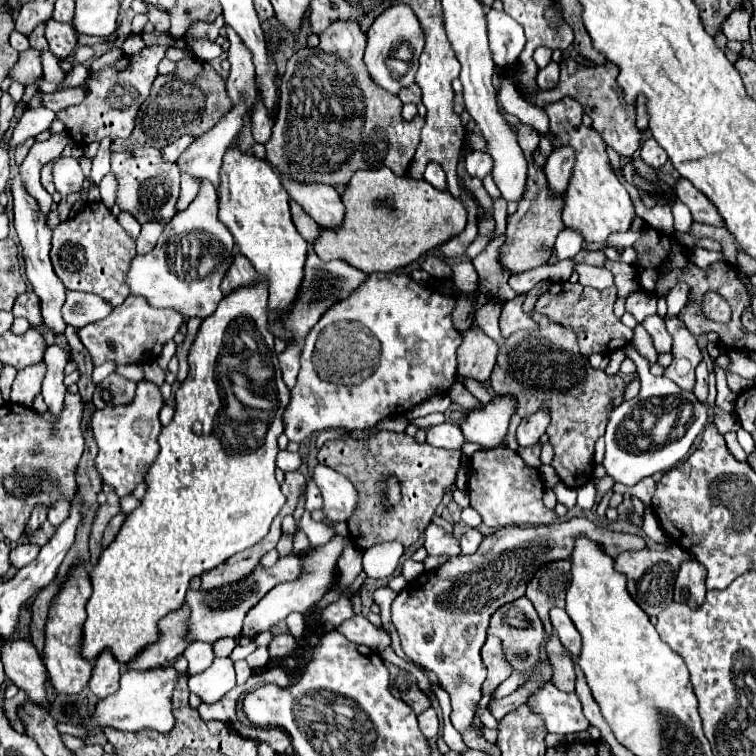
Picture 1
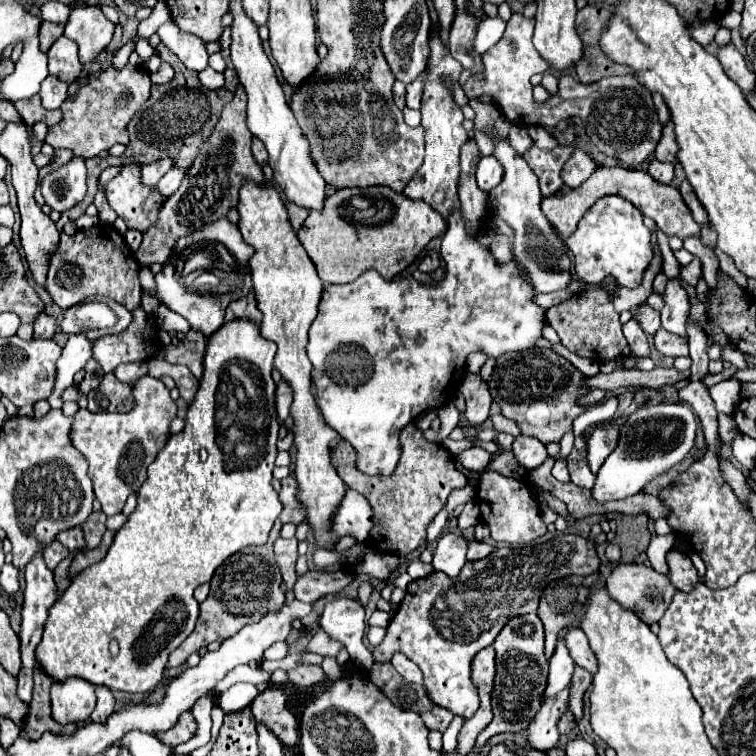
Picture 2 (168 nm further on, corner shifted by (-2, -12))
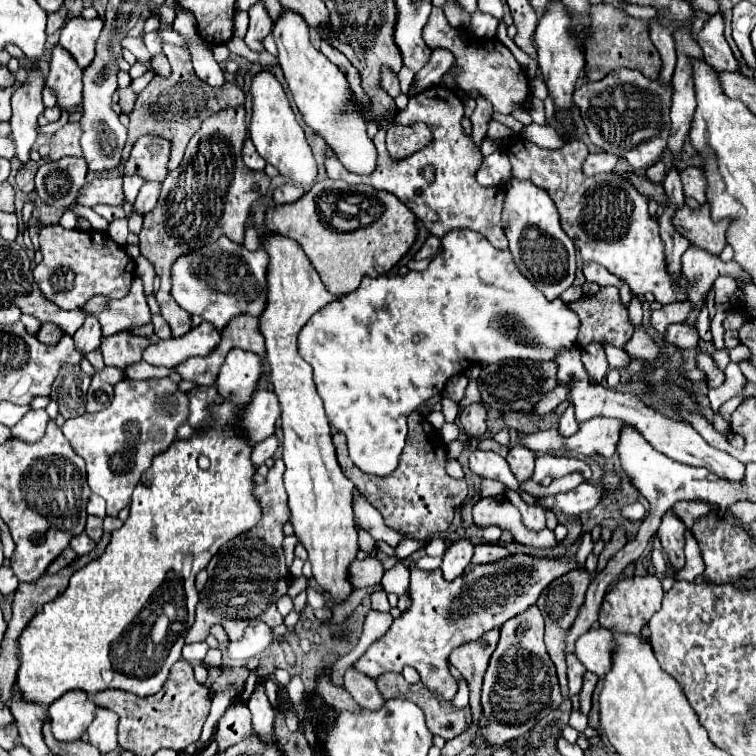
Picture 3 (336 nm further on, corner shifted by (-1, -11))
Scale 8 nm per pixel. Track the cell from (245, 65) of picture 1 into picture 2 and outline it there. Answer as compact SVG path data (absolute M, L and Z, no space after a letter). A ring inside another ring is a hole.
M239 88L235 92L235 98L229 104L225 104L221 118L215 124L209 138L199 146L199 152L195 154L195 160L185 174L187 180L183 180L177 192L163 202L159 218L143 232L143 242L135 252L135 258L141 266L151 266L155 262L165 264L179 238L189 236L191 232L225 218L229 208L237 206L239 190L245 180L251 180L255 184L261 184L265 180L261 166L255 164L251 156L253 136L245 124L245 106L247 94L243 88Z

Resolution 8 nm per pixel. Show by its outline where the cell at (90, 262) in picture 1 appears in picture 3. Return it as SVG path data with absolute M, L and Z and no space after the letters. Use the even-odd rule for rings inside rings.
M40 225L40 251L44 259L36 265L34 281L40 291L62 309L82 307L94 295L122 299L128 295L136 275L134 259L102 231L70 231L62 225Z

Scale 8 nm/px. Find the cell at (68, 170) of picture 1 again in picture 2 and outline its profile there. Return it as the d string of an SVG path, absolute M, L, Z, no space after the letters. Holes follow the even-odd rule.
M73 156L67 164L49 172L41 180L41 194L45 198L45 204L57 212L65 212L73 208L85 198L87 192L85 178L87 178L85 160Z

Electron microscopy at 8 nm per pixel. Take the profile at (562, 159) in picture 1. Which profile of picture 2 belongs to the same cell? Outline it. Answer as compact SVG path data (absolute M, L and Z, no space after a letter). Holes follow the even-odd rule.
M575 150L575 154L565 162L561 176L565 180L565 186L575 188L577 184L583 184L599 166L593 162L593 158L589 154L585 154L583 150Z

